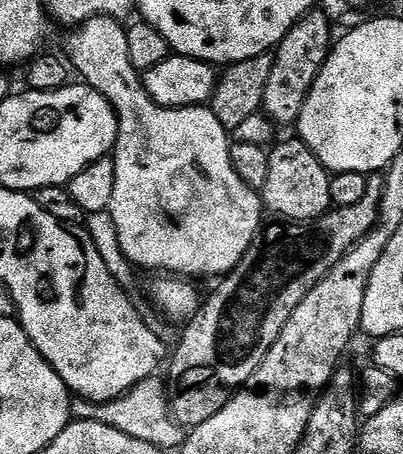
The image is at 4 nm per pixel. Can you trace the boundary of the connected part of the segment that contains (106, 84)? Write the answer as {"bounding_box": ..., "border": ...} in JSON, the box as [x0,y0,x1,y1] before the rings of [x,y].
{"bounding_box":[66,16,265,278],"border":[[[94,16],[85,23],[78,25],[72,32],[75,33],[67,40],[68,53],[66,52],[72,69],[78,75],[80,72],[83,75],[80,77],[82,77],[85,83],[93,90],[100,92],[110,102],[119,119],[119,137],[115,143],[115,151],[113,153],[115,169],[117,170],[117,186],[113,186],[113,202],[109,211],[113,218],[113,226],[117,230],[117,242],[121,246],[123,256],[126,260],[130,260],[136,269],[156,268],[154,271],[159,274],[170,274],[184,278],[196,278],[195,276],[222,278],[226,276],[228,272],[233,271],[243,261],[247,252],[252,251],[253,245],[256,243],[261,231],[261,225],[264,223],[263,216],[265,217],[265,205],[260,193],[245,183],[241,178],[241,174],[237,174],[233,170],[233,162],[231,161],[233,141],[228,130],[217,120],[210,107],[166,108],[157,102],[153,102],[153,98],[149,98],[149,94],[143,85],[142,75],[135,69],[132,60],[129,58],[129,38],[127,37],[126,27],[116,17]]]}

